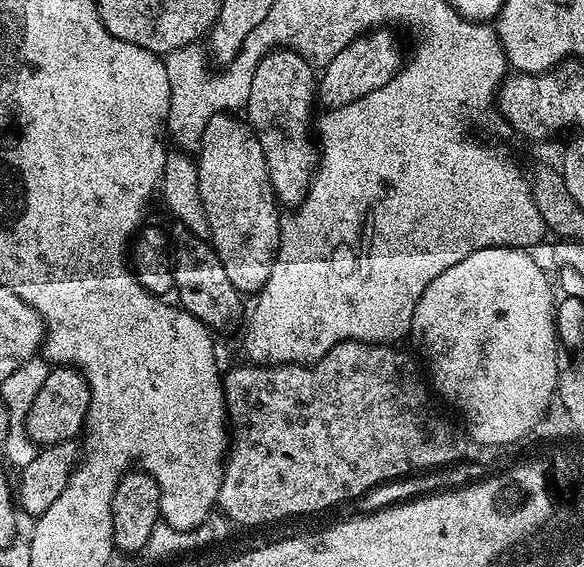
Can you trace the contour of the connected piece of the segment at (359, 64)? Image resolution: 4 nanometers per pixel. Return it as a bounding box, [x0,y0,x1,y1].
[315,26,403,109]

